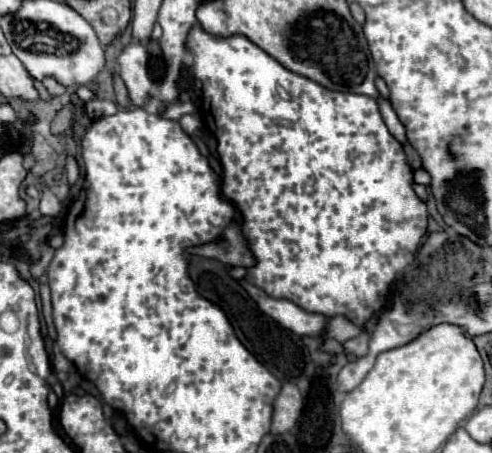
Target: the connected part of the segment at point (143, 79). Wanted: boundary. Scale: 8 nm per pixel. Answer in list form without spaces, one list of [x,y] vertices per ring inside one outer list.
[[[131,42],[127,44],[119,58],[119,76],[123,78],[131,102],[135,106],[143,106],[149,98],[149,92],[153,88],[153,82],[147,74],[147,48],[141,42]]]

